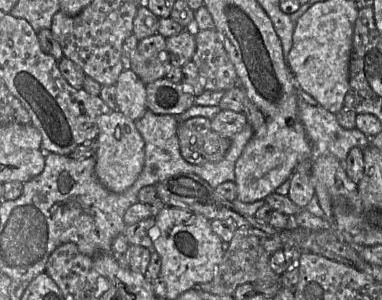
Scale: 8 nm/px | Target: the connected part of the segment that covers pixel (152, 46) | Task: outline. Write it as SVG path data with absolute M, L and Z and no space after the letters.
M157 33L139 40L131 56L130 69L145 85L165 78L171 66L164 36Z

